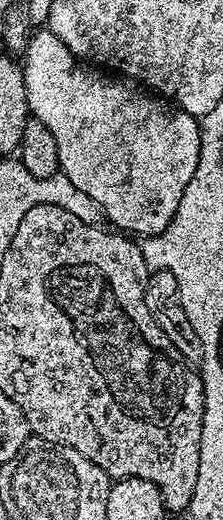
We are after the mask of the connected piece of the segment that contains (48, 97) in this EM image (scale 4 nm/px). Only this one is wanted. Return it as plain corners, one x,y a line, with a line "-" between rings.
49,28
36,29
28,38
26,51
21,58
21,65
25,76
25,92
27,93
27,108
30,117
41,120
41,124
45,124
45,128
49,128
49,132
53,132
53,140
57,140
57,156
61,173
69,180
73,180
73,184
77,188
81,188
81,192
85,192
85,196
89,196
98,204
102,217
108,218
112,222
108,222
112,227
123,232
130,232
135,236
160,234
173,220
173,216
177,212
177,204
181,204
181,196
185,196
185,188
189,188
189,180
193,180
193,172
197,172
199,153
201,152
199,119
130,81
120,80
110,73
100,72
98,69
84,64

